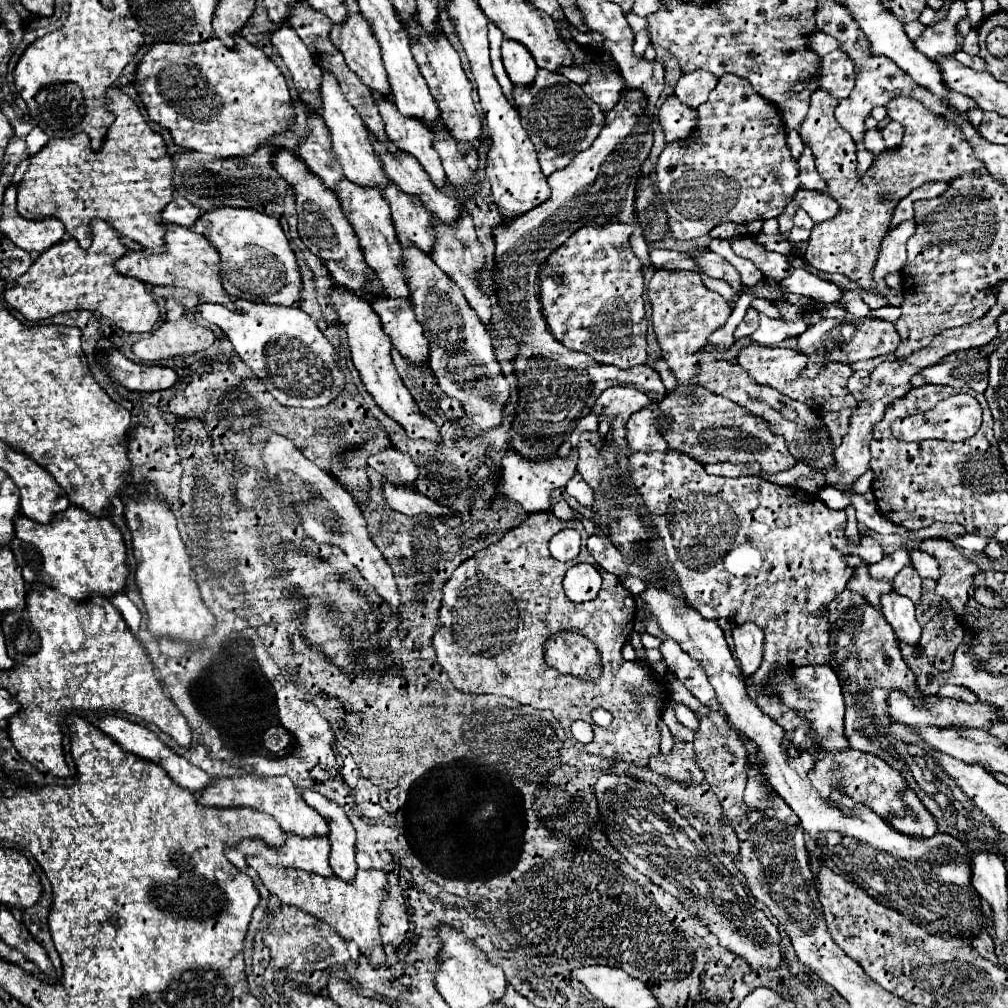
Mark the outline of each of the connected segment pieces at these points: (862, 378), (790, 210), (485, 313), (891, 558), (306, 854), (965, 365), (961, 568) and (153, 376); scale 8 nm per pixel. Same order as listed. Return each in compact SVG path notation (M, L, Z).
M864 370L856 371L849 378L847 384L847 391L849 394L853 394L856 391L863 391L870 382L870 373Z
M788 203L788 207L784 209L784 213L778 215L777 221L782 235L786 235L786 233L794 227L794 223L792 223L792 215L796 213L796 209L798 209L798 203Z
M464 211L464 215L460 215L460 219L456 219L456 227L444 227L444 223L440 223L440 219L436 219L434 215L432 215L430 223L434 229L434 243L432 243L432 253L430 253L432 261L462 289L470 307L478 313L480 321L486 323L486 327L490 331L490 301L478 289L478 283L476 283L476 271L480 271L480 267L484 265L484 255L482 255L482 249L476 239L476 231L474 231L470 213Z
M900 549L900 551L894 551L892 555L886 555L882 561L868 565L868 573L876 581L892 581L894 575L908 565L908 561L910 561L908 551Z
M288 835L282 849L272 849L256 841L256 855L264 855L272 867L304 869L322 877L334 875L328 863L328 851L328 837L302 839L298 835Z
M978 349L952 355L936 367L926 367L920 375L934 385L968 387L976 393L984 393L988 387L988 357Z
M926 539L918 543L918 549L938 561L940 579L936 581L936 593L948 599L956 619L962 623L968 591L974 585L974 575L980 573L980 567L966 559L950 539Z
M108 349L108 367L112 381L130 391L162 391L176 383L178 375L170 367L140 365L126 359L122 353Z

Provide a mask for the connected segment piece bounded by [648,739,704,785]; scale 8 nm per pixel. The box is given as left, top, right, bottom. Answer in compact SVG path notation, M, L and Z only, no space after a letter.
M674 739L672 751L668 755L654 755L648 767L672 781L686 785L700 785L704 781L704 773L696 767L692 759L694 759L692 743Z

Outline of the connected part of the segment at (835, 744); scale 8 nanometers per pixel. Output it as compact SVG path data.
M808 665L798 667L796 671L778 671L774 675L774 693L778 693L788 707L812 721L814 729L818 731L816 743L820 745L820 749L828 749L830 753L848 749L848 741L844 737L844 697L840 681L836 679L836 671L832 671L832 667Z

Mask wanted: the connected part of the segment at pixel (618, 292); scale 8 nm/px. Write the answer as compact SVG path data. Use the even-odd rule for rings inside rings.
M608 223L608 225L600 225L600 227L580 227L580 231L574 231L566 243L562 247L558 247L552 255L548 255L546 263L540 267L540 275L538 275L538 285L540 285L540 305L542 305L542 315L552 331L552 335L568 349L572 351L582 351L586 355L590 355L594 361L598 363L604 363L604 365L614 365L614 367L620 367L620 369L626 369L626 367L634 367L634 365L644 365L646 359L648 359L648 353L646 353L646 327L648 327L648 321L646 321L646 307L644 307L644 299L642 299L642 293L644 293L644 277L640 273L640 261L634 257L632 249L630 249L630 237L632 233L632 227L628 225L622 225L622 223Z

